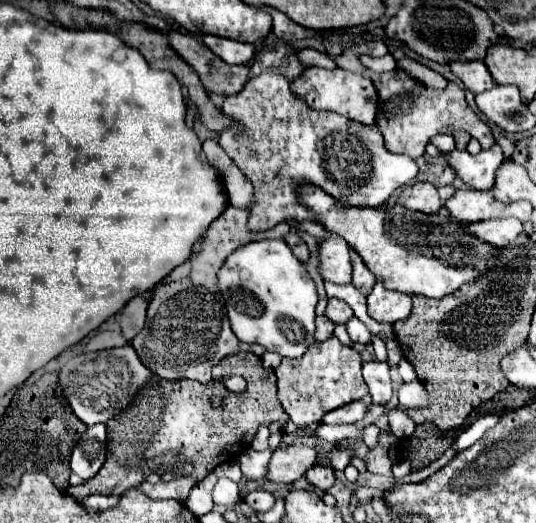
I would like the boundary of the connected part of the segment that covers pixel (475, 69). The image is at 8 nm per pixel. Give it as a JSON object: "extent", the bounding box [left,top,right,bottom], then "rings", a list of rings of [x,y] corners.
{"extent":[451,60,495,94],"rings":[[[481,60],[473,62],[451,62],[451,72],[469,88],[473,94],[491,90],[495,86],[495,80],[491,78],[487,66]]]}

